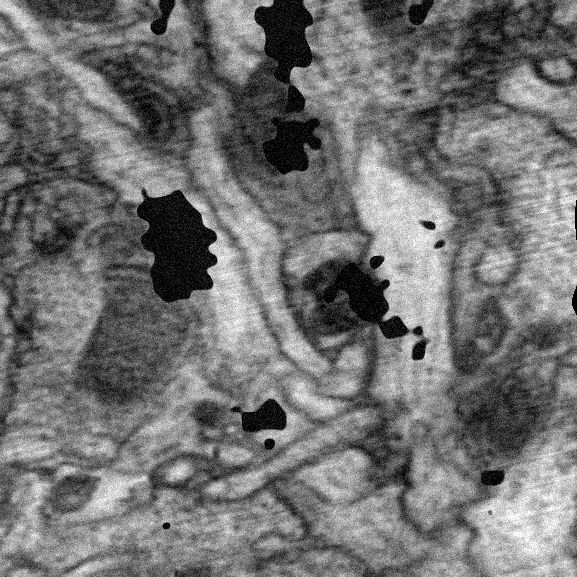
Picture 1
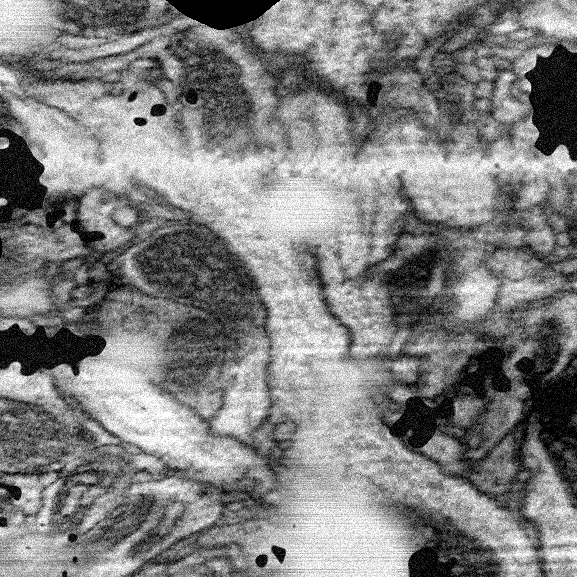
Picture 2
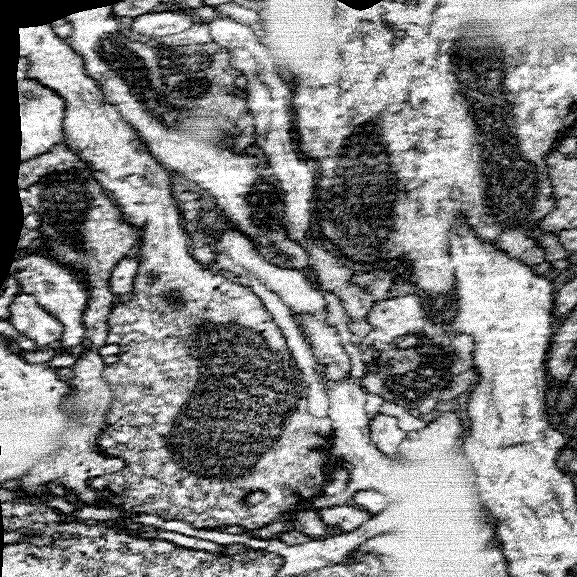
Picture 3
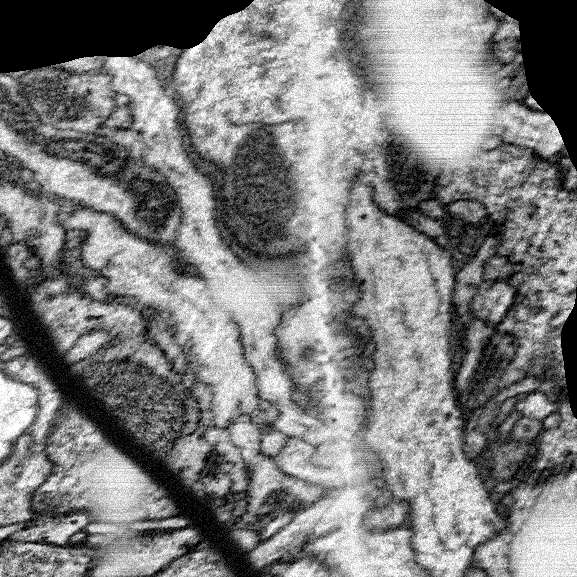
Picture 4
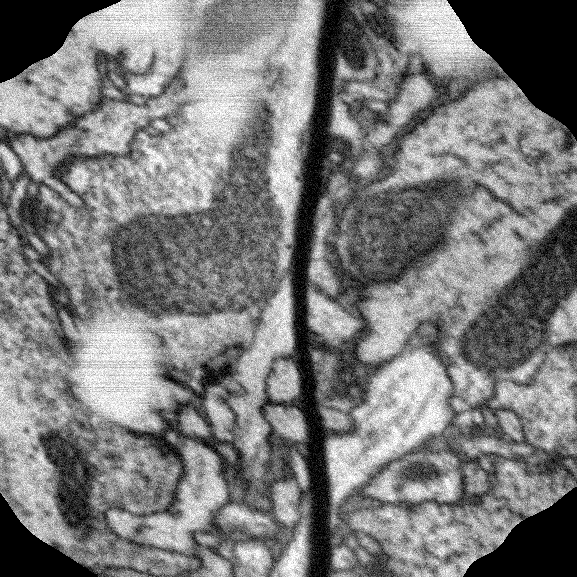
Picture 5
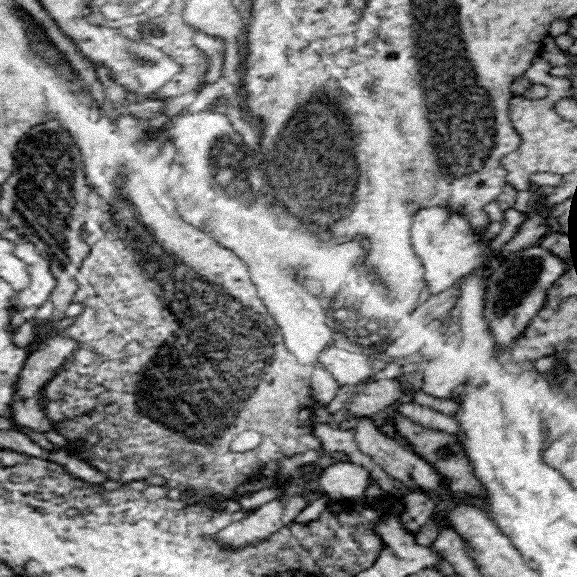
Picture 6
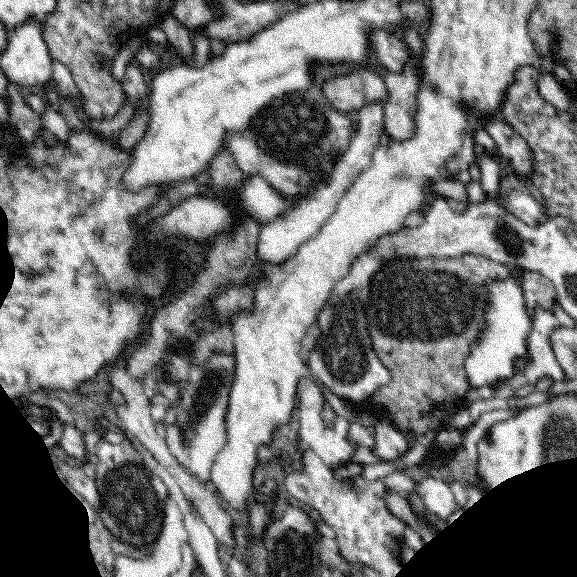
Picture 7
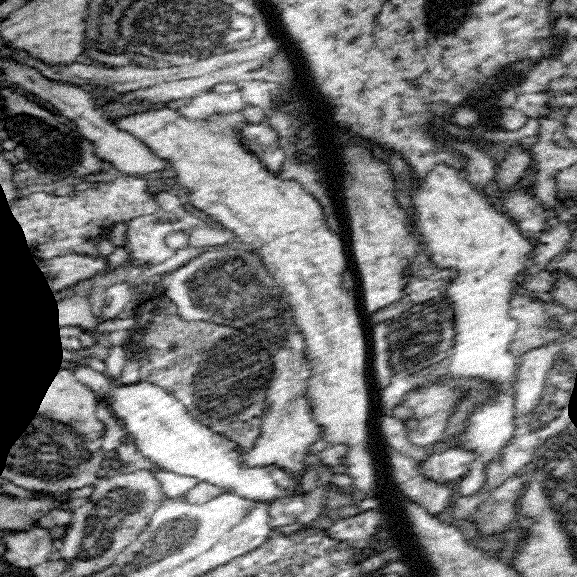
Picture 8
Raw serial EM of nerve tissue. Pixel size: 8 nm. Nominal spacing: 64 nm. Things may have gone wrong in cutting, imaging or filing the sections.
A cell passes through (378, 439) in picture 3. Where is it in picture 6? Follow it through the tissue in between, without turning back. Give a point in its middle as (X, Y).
(348, 368)

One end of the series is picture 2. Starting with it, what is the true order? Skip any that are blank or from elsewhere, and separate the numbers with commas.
2, 8, 7, 1, 4, 3, 5, 6

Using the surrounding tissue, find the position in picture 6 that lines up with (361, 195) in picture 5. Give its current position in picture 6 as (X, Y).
(267, 151)

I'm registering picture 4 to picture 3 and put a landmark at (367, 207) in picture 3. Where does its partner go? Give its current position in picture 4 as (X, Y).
(270, 213)

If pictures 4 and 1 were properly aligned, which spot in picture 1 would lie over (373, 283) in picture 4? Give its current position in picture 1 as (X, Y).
(379, 239)

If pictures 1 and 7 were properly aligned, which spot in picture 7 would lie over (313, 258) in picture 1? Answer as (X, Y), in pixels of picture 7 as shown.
(272, 173)

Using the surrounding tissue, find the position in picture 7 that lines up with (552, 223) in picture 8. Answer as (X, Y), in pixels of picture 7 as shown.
(131, 66)

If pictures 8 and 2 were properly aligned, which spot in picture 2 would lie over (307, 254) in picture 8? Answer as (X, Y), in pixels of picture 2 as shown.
(257, 227)

